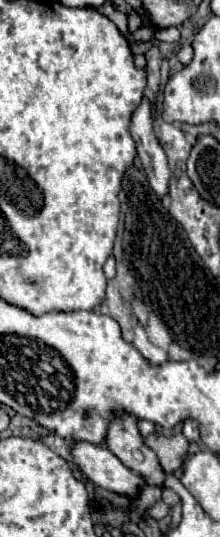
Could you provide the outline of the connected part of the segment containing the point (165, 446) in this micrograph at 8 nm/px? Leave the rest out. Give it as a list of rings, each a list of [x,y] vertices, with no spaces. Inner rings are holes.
[[[151,433],[145,437],[145,443],[159,457],[159,463],[165,473],[175,473],[181,467],[181,457],[185,455],[185,451],[189,447],[189,441],[181,433],[177,433],[177,435]]]

